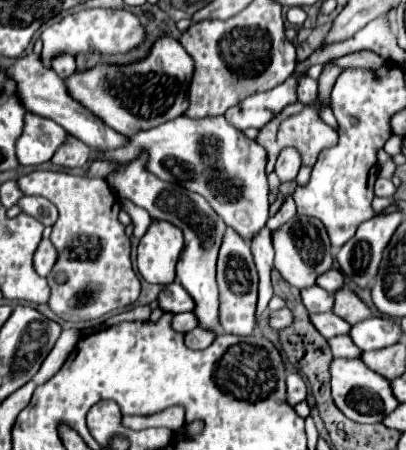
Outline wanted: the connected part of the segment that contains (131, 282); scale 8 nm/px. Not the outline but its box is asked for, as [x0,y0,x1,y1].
[18,170,140,322]

